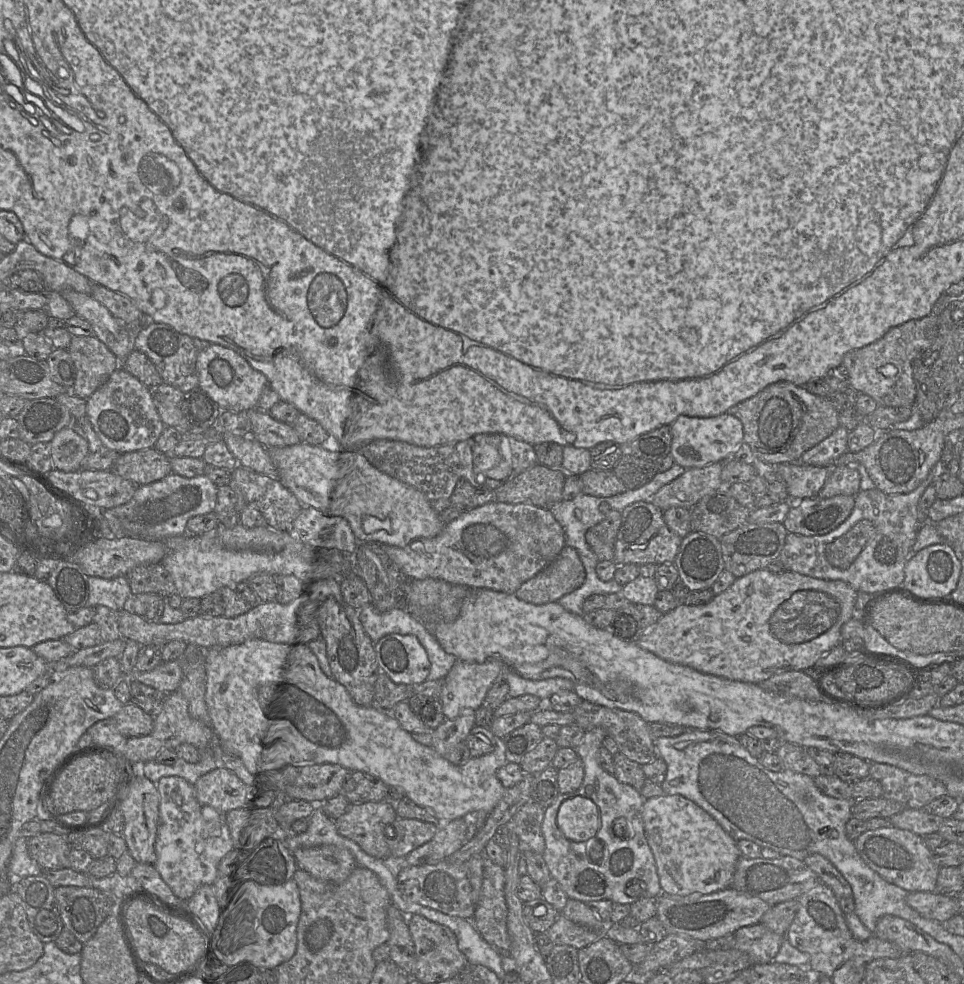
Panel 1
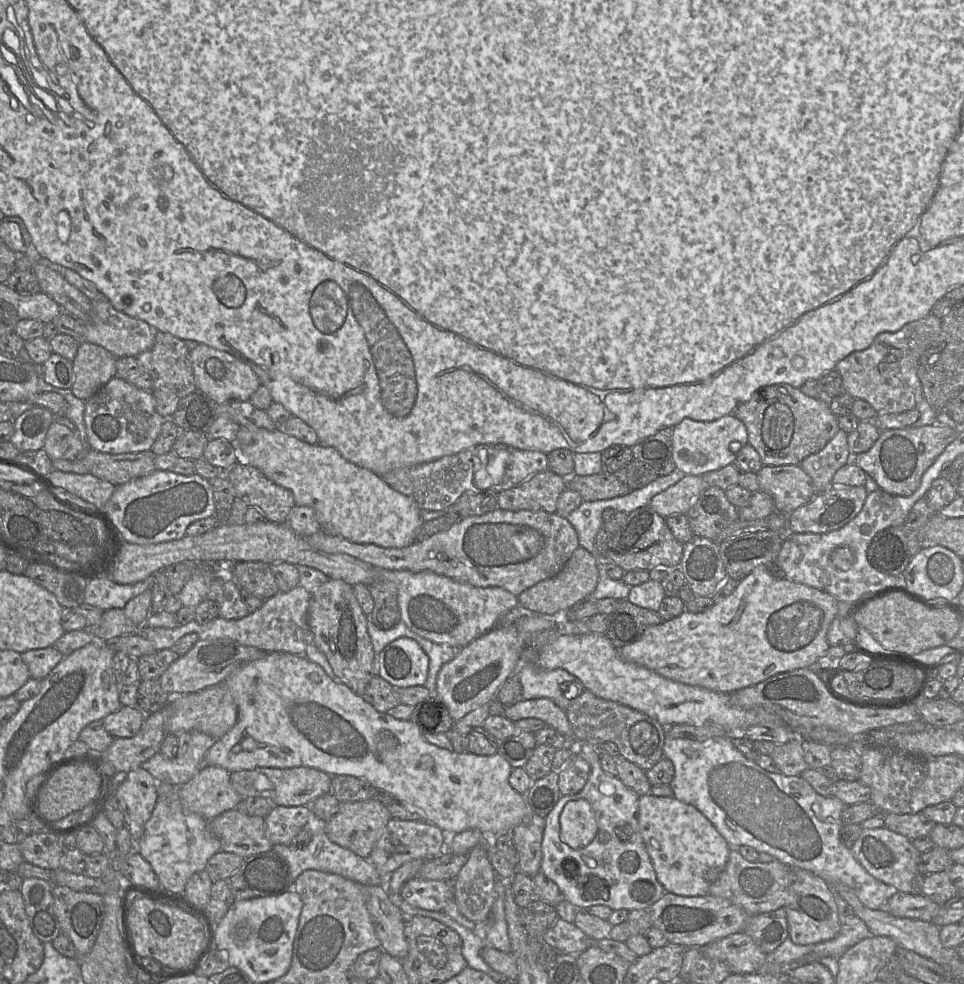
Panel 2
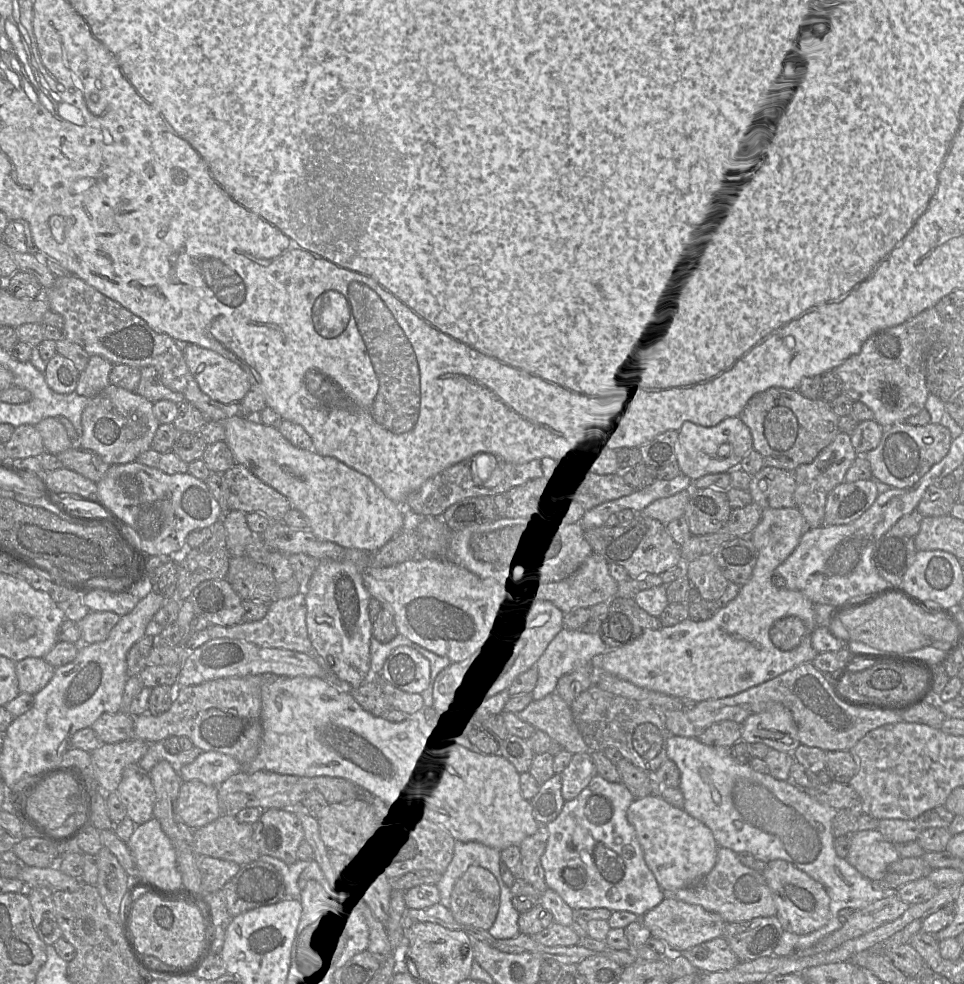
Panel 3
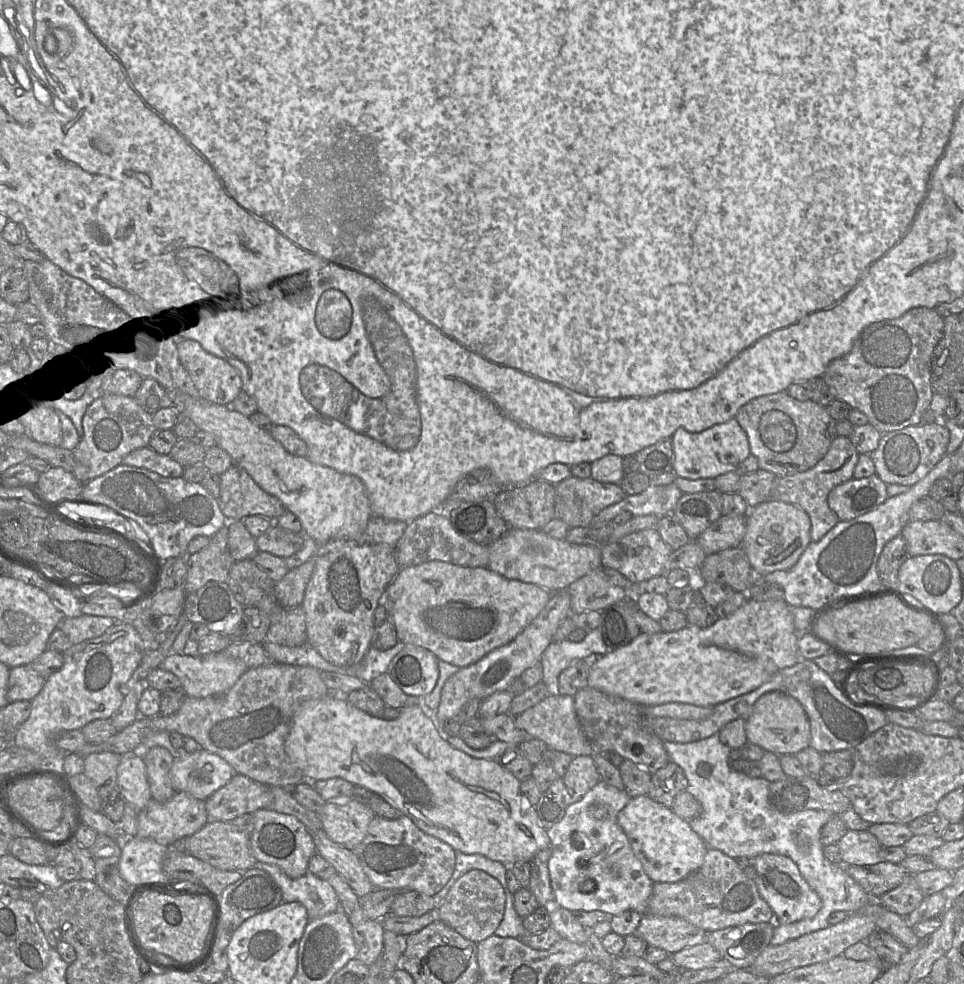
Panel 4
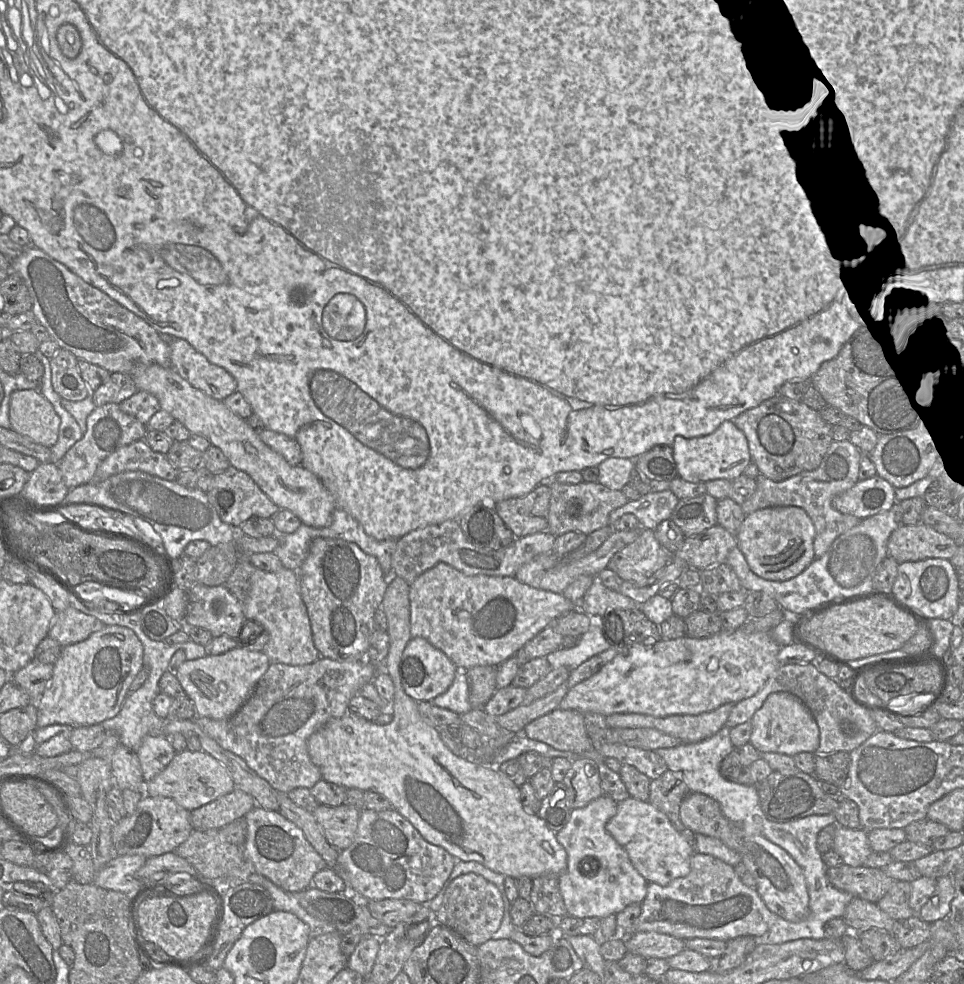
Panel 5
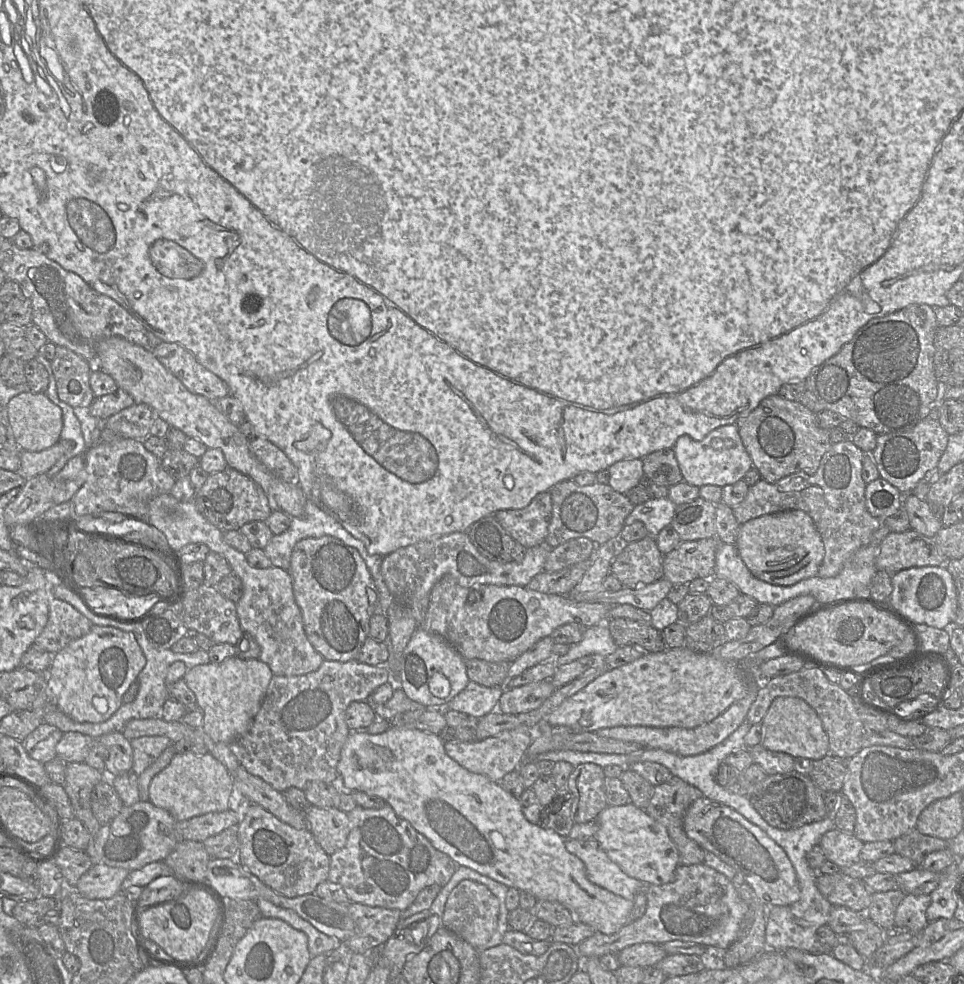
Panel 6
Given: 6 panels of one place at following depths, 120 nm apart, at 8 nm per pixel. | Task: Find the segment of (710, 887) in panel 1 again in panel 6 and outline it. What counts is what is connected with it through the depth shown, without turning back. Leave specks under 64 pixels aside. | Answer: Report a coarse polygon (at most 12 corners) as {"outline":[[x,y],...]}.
{"outline":[[633,803],[607,806],[595,839],[628,876],[673,881],[679,852]]}

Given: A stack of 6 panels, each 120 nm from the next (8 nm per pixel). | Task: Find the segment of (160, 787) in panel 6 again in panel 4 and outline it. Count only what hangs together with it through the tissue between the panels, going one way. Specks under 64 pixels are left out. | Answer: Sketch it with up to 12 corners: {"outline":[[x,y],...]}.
{"outline":[[199,749],[174,758],[175,792],[205,801],[227,784],[234,769]]}

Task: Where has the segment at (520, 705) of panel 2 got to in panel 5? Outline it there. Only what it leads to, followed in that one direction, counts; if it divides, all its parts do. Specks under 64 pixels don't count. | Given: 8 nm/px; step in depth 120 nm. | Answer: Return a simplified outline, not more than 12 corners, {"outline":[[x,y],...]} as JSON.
{"outline":[[558,707],[522,733],[577,755],[593,749],[584,714]]}

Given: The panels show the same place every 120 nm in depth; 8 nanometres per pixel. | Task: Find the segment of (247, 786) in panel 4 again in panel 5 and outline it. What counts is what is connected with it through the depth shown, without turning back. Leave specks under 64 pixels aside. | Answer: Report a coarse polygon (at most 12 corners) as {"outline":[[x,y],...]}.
{"outline":[[235,788],[190,812],[193,831],[220,830],[256,805]]}

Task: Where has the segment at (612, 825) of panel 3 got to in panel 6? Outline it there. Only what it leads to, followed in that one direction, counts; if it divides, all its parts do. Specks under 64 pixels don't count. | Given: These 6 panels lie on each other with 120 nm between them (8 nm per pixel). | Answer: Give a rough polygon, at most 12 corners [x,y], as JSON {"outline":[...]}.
{"outline":[[597,819],[574,823],[566,849],[590,882],[634,901],[646,885],[628,876],[595,839]]}

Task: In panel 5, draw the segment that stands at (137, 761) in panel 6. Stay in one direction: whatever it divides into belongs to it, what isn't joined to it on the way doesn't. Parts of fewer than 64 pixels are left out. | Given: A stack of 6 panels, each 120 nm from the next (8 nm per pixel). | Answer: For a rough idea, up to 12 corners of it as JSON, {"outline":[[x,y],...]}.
{"outline":[[146,736],[136,754],[149,782],[171,762],[170,737]]}

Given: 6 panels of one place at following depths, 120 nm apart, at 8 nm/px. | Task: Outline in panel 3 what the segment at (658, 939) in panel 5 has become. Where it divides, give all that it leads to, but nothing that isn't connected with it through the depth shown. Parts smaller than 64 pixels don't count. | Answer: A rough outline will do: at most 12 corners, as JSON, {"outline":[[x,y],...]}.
{"outline":[[664,898],[639,918],[679,952],[722,937],[719,914]]}

